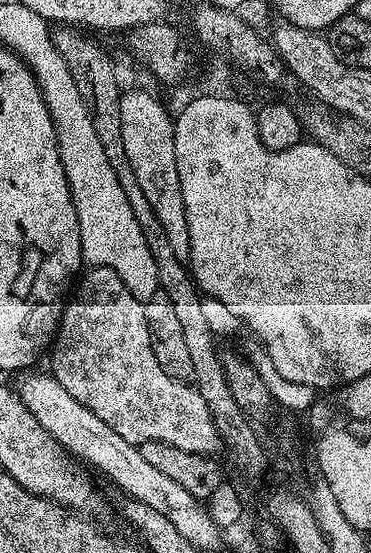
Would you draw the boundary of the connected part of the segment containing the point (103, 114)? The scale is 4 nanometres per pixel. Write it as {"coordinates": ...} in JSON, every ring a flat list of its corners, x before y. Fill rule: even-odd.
{"coordinates":[[61,24,52,31,53,43,63,56,67,68,73,77,75,88,79,88,79,96,83,96,85,107,89,109,91,120,95,124,95,136,99,136,103,144,103,152,107,152,107,160,111,168,115,168,115,176,127,196,127,204,131,204,131,212,135,212,135,220,142,224,155,223,155,212,147,195,139,189,139,180,135,180,135,172,131,172,131,164,127,164,127,156,123,152,123,124,119,120,119,104,123,88,117,82,117,67,114,55,109,55,92,33,68,24]]}

